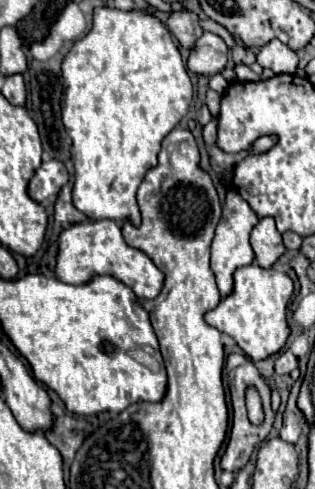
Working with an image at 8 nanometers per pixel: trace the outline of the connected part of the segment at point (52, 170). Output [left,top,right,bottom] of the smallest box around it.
[28,160,68,202]

